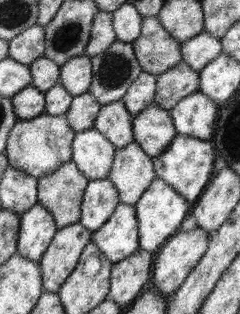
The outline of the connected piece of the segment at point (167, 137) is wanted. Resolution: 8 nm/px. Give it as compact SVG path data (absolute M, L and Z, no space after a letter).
M152 103L133 117L134 142L151 158L162 152L177 136L170 110Z

